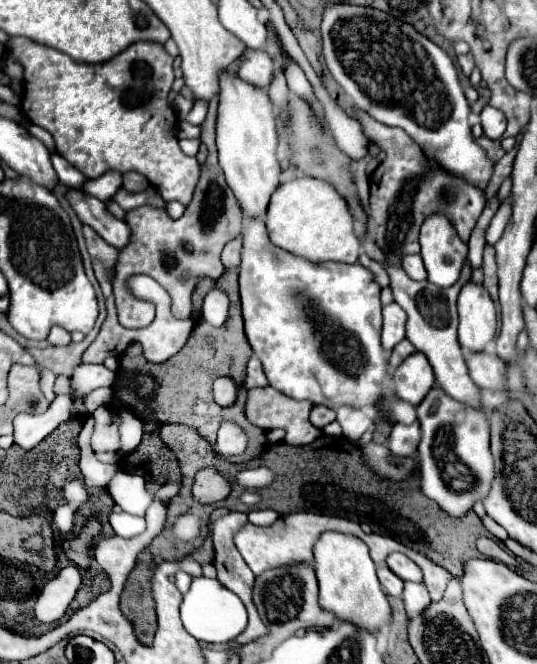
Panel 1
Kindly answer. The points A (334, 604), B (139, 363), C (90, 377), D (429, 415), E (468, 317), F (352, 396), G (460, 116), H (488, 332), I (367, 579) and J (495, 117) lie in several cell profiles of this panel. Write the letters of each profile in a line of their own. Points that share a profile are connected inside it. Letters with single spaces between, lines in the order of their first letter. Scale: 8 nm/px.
A I
B
C
D
E H
F
G
J

